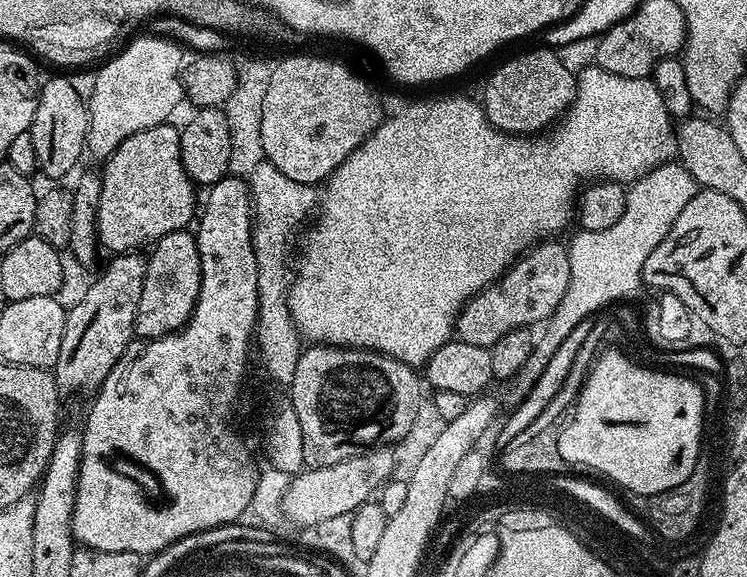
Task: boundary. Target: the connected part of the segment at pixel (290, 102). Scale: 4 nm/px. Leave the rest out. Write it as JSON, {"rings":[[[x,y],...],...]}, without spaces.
{"rings":[[[288,56],[277,63],[262,101],[264,160],[294,182],[319,185],[375,132],[385,116],[375,90],[346,65],[324,56]]]}

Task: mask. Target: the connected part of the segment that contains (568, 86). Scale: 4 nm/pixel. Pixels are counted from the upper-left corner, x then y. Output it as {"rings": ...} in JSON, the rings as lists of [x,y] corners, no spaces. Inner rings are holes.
{"rings":[[[539,47],[498,65],[484,84],[484,116],[499,132],[507,132],[509,136],[543,133],[551,129],[572,105],[576,91],[574,72],[556,57],[552,48]]]}

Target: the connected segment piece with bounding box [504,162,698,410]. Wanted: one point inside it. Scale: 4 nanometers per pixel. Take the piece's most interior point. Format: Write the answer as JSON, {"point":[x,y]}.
{"point":[604,266]}

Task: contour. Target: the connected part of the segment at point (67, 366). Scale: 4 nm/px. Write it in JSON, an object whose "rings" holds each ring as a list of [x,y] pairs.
{"rings":[[[139,251],[122,252],[111,257],[112,261],[104,268],[104,273],[85,290],[80,301],[67,309],[62,330],[62,350],[58,350],[58,362],[54,369],[56,387],[61,393],[95,393],[100,384],[114,370],[118,358],[128,349],[136,336],[136,315],[138,302],[142,299],[142,282],[146,282],[147,259]]]}

